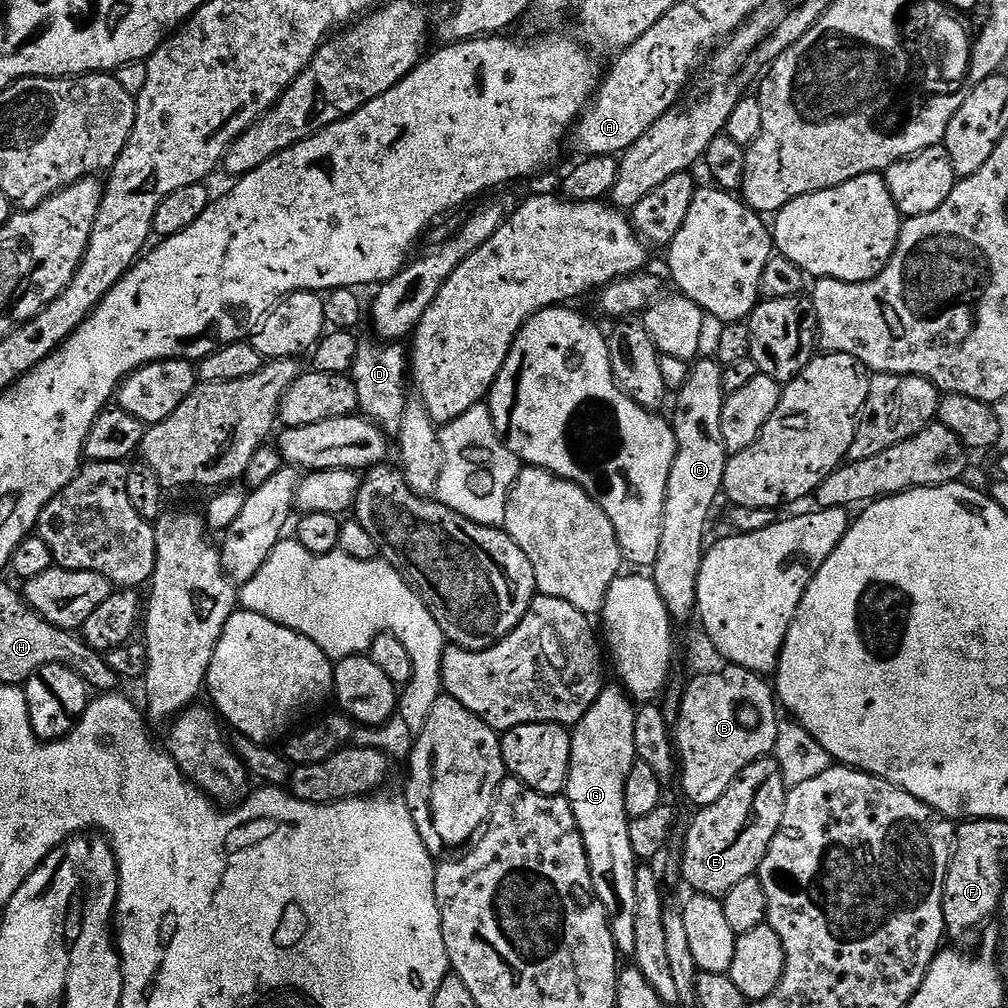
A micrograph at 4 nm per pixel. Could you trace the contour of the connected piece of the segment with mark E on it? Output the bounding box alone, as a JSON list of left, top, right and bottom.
[680,758,787,898]

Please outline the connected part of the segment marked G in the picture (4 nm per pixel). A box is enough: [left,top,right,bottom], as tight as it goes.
[566,686,638,957]

